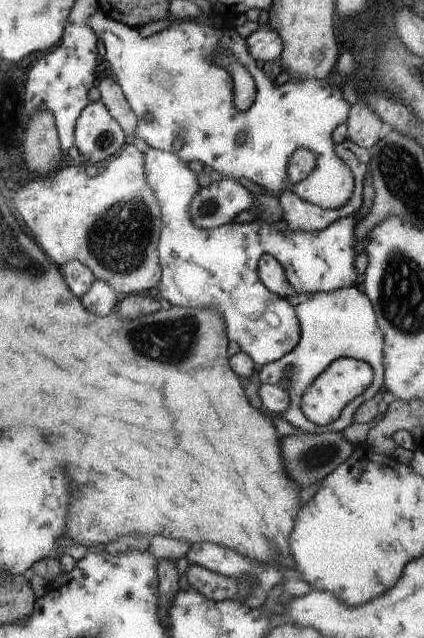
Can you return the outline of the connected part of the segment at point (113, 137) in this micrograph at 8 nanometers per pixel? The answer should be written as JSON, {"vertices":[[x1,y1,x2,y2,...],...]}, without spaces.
{"vertices":[[100,100,90,102,76,120,75,146,90,164,102,167,127,142,122,127]]}

